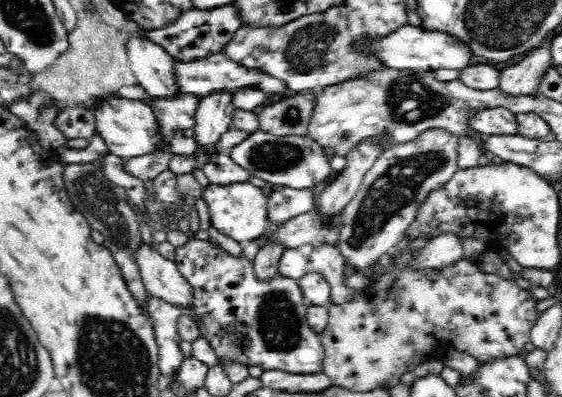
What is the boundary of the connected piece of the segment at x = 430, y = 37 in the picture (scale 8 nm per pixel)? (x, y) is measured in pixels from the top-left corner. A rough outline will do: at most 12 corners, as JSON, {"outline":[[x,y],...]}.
{"outline":[[410,23],[348,48],[397,70],[460,71],[468,46]]}

